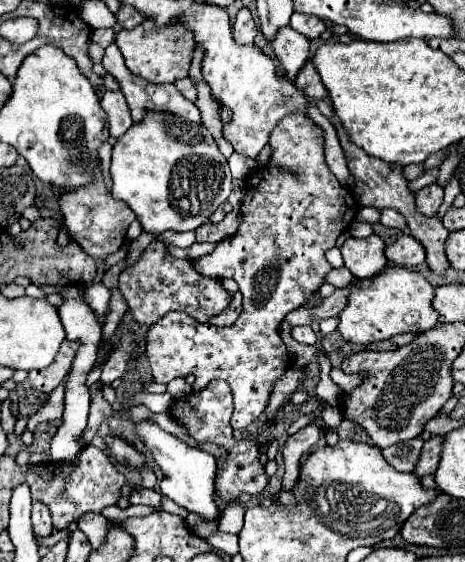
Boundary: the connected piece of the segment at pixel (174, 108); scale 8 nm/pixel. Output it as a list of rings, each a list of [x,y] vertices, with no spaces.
[[[114,42],[106,48],[106,54],[104,54],[102,64],[104,64],[106,72],[112,74],[112,76],[116,76],[116,80],[120,82],[122,92],[124,92],[124,96],[128,100],[128,106],[130,106],[130,112],[132,112],[132,120],[134,122],[142,122],[148,110],[150,112],[170,112],[170,114],[180,116],[184,120],[200,122],[200,116],[198,116],[200,110],[196,108],[196,104],[190,102],[190,100],[186,100],[182,94],[178,94],[178,90],[176,90],[174,84],[150,84],[150,82],[146,82],[146,80],[130,74],[130,70],[124,66],[124,58],[122,58],[122,54],[120,54],[120,50],[118,50],[118,46]]]

